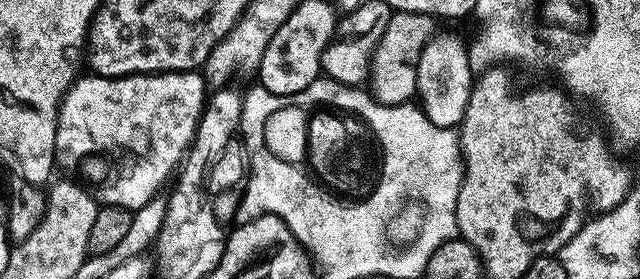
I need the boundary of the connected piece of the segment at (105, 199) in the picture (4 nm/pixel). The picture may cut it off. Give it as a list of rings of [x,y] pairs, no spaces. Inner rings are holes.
[[[173,71],[170,73],[129,73],[127,77],[101,77],[99,75],[77,76],[76,80],[68,86],[68,92],[60,100],[60,114],[56,120],[56,156],[61,166],[68,165],[72,173],[80,172],[79,184],[87,187],[92,196],[100,205],[117,205],[123,209],[133,211],[150,203],[152,197],[161,192],[164,180],[171,178],[177,172],[178,166],[183,162],[192,138],[196,135],[196,124],[204,114],[206,104],[206,82],[196,71]]]

